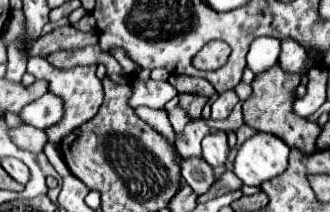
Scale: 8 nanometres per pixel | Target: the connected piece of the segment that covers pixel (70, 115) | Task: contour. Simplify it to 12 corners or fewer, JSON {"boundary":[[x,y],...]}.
{"boundary":[[28,59],[28,73],[64,99],[62,123],[44,129],[50,143],[90,121],[104,101],[98,63],[52,67]]}

